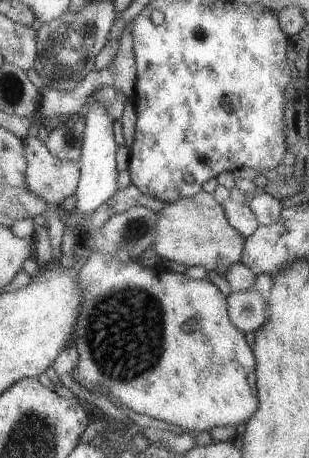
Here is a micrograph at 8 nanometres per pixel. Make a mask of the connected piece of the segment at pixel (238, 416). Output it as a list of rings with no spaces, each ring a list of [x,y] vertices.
[[[94,252],[88,254],[81,267],[79,267],[79,271],[82,279],[87,283],[86,289],[89,292],[84,295],[84,306],[80,309],[78,326],[74,331],[73,345],[80,355],[72,373],[73,379],[77,383],[80,383],[86,390],[100,391],[107,399],[115,399],[122,406],[125,405],[125,407],[131,408],[135,413],[149,415],[153,419],[160,419],[170,425],[178,425],[188,429],[190,433],[209,432],[215,426],[245,424],[255,413],[255,410],[259,407],[258,395],[255,389],[257,380],[255,356],[245,340],[245,334],[232,324],[228,314],[228,301],[218,286],[210,282],[208,278],[194,280],[185,272],[174,273],[166,270],[161,265],[157,265],[153,269],[144,267],[141,265],[139,258],[122,262]]]

